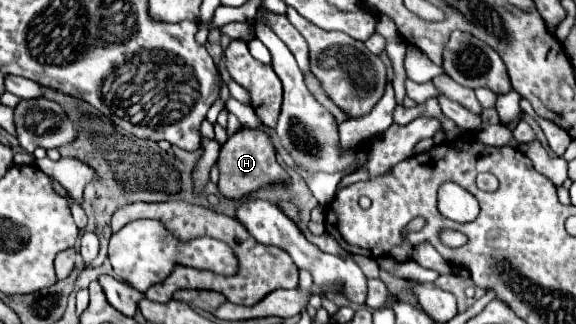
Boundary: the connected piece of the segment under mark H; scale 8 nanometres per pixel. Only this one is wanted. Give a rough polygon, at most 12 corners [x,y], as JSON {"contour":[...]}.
{"contour":[[242,128],[220,150],[218,188],[242,198],[288,182],[272,140]]}

